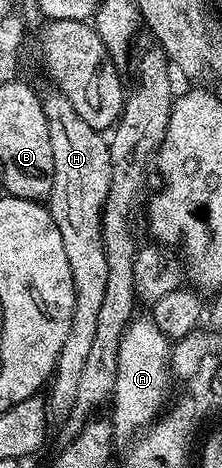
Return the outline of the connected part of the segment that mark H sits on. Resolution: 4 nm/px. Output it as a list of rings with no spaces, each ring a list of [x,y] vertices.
[[[57,89],[51,92],[51,95],[41,96],[44,117],[48,121],[48,137],[52,141],[52,189],[48,206],[56,229],[60,229],[60,241],[64,241],[64,253],[68,253],[68,265],[72,269],[74,316],[68,337],[64,337],[64,349],[60,349],[60,357],[48,383],[48,407],[53,414],[55,411],[59,417],[65,417],[73,409],[76,393],[80,389],[80,373],[84,373],[84,361],[88,361],[88,352],[92,350],[92,337],[96,337],[96,317],[100,317],[104,285],[108,285],[108,261],[102,244],[102,207],[106,204],[110,188],[110,145],[103,132],[92,129],[92,125],[88,125],[88,121],[84,121],[84,117],[72,109],[72,101],[68,101],[66,95]]]

